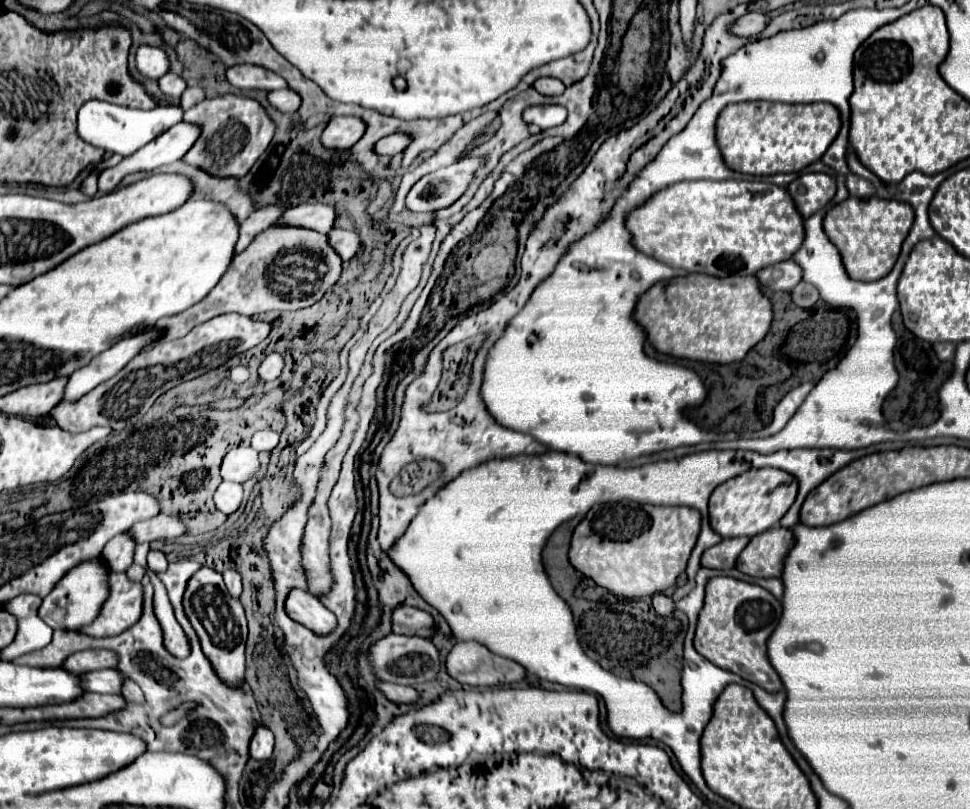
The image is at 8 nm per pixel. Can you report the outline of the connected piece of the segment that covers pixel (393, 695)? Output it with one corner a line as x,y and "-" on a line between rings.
379,684
379,688
385,692
385,696
393,702
405,702
415,704
421,698
421,692
411,686
399,686
399,684

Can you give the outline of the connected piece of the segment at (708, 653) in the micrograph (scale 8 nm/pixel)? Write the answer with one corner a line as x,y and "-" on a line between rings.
727,576
711,578
705,588
705,606
699,612
695,648
719,668
735,672
767,692
779,692
783,690
783,682
767,658
767,640
777,628
781,614
781,600
769,590

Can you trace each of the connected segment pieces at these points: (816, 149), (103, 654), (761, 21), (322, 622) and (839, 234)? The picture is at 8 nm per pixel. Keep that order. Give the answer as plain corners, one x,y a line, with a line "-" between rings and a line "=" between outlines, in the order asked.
739,102
727,106
719,120
717,120
717,138
719,148
723,150
725,162
735,170
743,174
753,176
769,176
769,174
781,174
781,172
801,172
809,164
817,162
823,152
833,144
835,136
841,128
841,116
837,108
831,108
831,104
815,102
815,104
783,104
783,102
=
83,650
71,654
65,662
63,668
69,672
91,672
91,670
101,670
101,668
117,668
117,652
111,650
=
749,12
731,26
731,32
735,32
737,36
757,36
767,28
767,20
769,16
763,12
=
291,590
291,594
287,596
285,602
285,610
287,614
297,620
299,624
303,624
305,628
311,628
311,632
315,634
329,634
335,630
335,614
329,612
321,600
309,592
303,590
=
879,196
867,200
847,198
845,202
833,206
823,220
829,240
841,252
847,274
861,282
873,282
891,272
911,224
913,208
909,204
903,204
901,200
883,200

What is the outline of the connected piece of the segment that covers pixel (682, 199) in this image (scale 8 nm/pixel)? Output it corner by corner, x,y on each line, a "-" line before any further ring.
697,180
679,182
649,198
641,208
627,216
627,228
633,234
633,244
647,256
653,256
673,268
701,272
709,276
753,276
759,270
791,260
803,244
803,216
795,208
791,194
783,186
749,180

